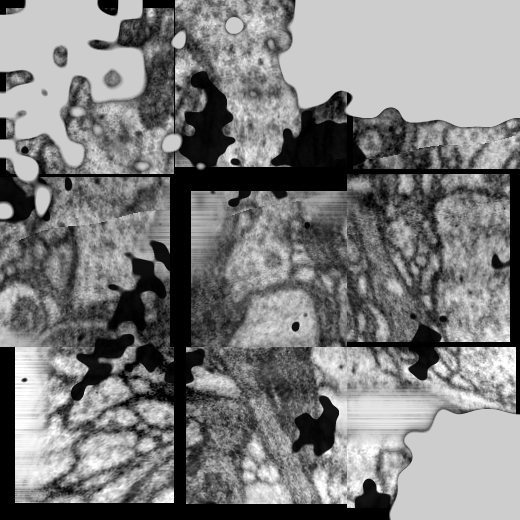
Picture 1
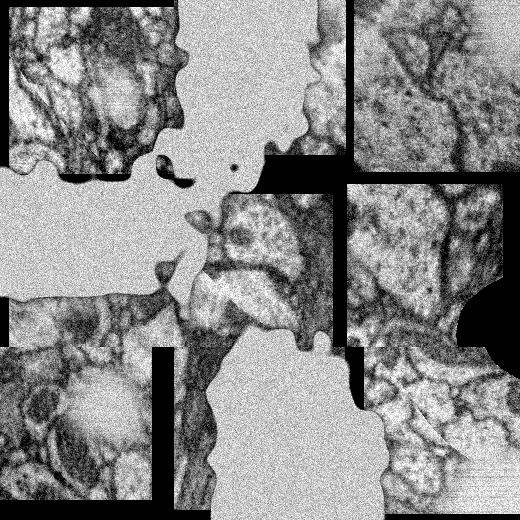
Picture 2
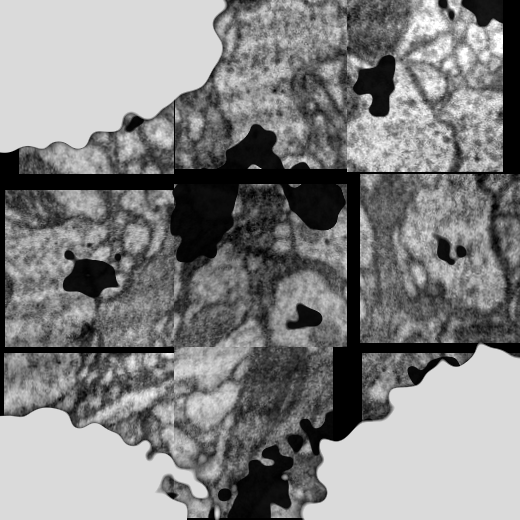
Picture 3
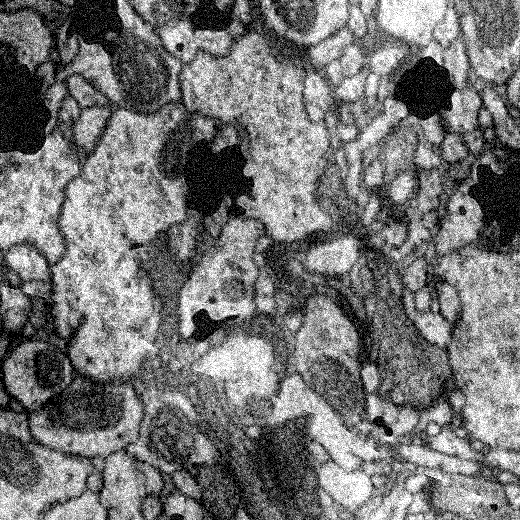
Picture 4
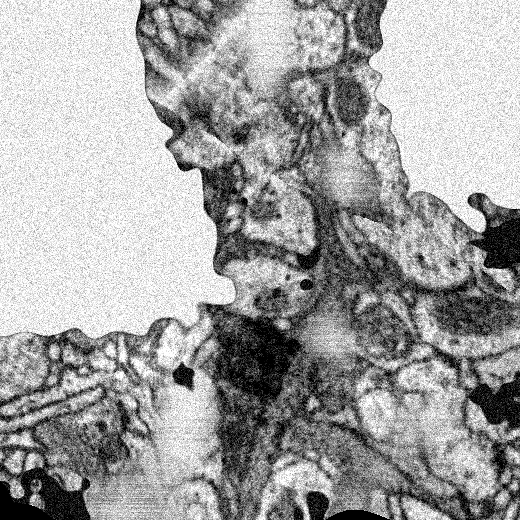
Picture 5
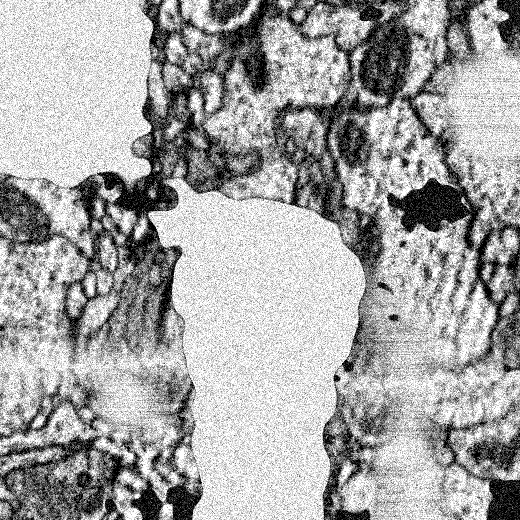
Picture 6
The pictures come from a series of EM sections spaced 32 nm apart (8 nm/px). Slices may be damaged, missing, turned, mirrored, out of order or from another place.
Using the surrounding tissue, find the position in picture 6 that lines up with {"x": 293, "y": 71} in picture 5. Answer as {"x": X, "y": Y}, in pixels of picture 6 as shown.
{"x": 290, "y": 105}

